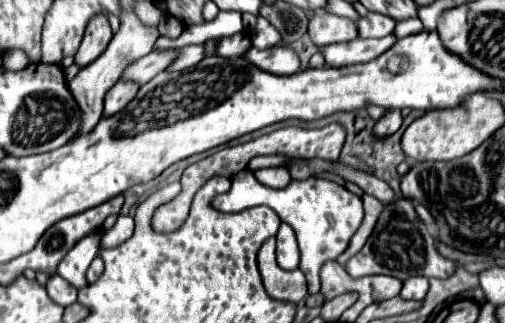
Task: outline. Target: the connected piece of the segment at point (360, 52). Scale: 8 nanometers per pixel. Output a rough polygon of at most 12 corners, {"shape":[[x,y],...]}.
{"shape":[[399,38],[351,40],[321,48],[327,66],[369,62]]}

